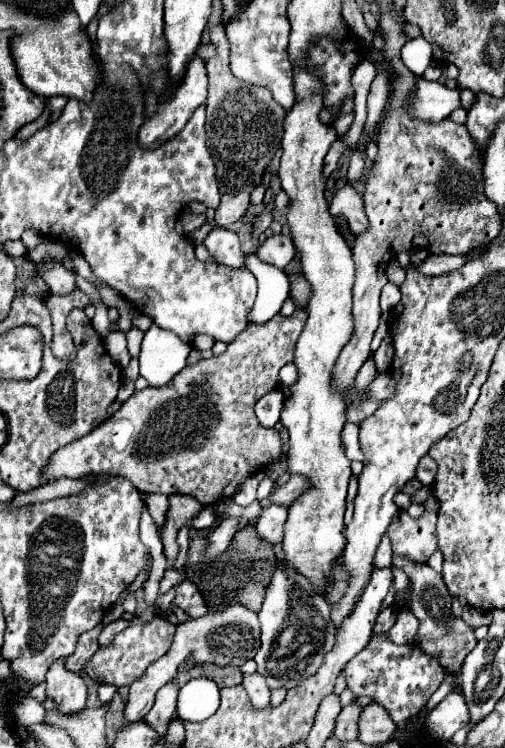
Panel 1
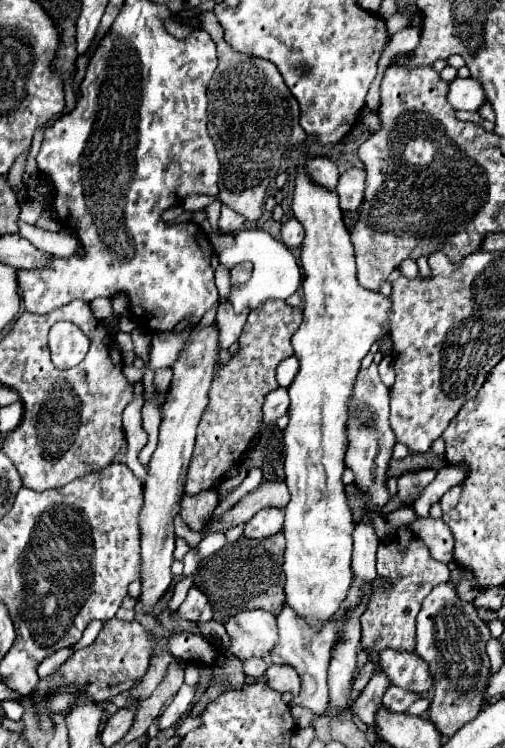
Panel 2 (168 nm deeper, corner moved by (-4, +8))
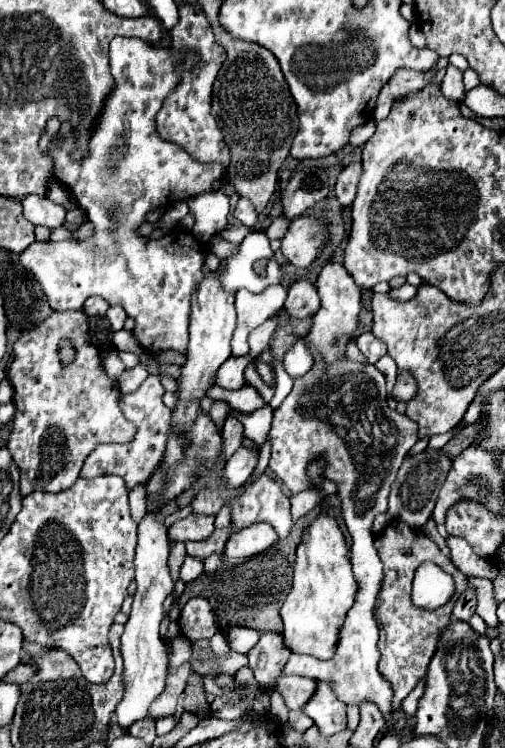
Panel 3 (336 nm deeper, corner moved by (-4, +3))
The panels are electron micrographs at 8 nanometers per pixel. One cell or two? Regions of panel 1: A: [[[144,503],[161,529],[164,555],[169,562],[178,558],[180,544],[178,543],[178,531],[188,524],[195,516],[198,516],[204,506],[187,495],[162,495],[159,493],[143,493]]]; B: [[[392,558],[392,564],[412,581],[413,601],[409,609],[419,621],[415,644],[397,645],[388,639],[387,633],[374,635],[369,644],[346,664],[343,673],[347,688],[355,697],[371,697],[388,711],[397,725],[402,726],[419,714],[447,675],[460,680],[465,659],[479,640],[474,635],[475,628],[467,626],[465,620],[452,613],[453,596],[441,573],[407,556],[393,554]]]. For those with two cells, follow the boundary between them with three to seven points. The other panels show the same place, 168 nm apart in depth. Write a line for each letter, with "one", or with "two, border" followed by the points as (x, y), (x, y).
A: two, border (169, 497), (165, 521), (161, 528)
B: two, border (415, 644), (426, 654), (433, 655), (446, 675)

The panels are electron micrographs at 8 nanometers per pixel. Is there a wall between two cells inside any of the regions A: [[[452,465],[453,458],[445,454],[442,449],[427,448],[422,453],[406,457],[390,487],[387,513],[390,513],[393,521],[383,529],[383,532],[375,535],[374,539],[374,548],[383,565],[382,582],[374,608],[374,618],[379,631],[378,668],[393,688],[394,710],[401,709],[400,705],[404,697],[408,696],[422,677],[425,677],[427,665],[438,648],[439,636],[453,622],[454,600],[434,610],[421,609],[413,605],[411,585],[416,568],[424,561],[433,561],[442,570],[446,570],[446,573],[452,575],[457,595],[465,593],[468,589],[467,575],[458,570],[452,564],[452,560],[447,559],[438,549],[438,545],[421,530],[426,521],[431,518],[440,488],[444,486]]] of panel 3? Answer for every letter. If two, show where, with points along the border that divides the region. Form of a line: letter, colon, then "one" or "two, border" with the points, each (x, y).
A: two, border (393, 520), (399, 519), (411, 528), (420, 529)

